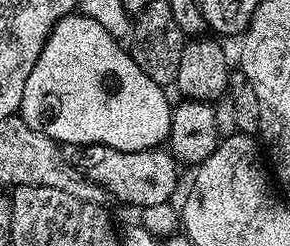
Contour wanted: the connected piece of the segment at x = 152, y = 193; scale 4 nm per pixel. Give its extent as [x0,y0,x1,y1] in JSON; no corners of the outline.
[69,144,180,210]

